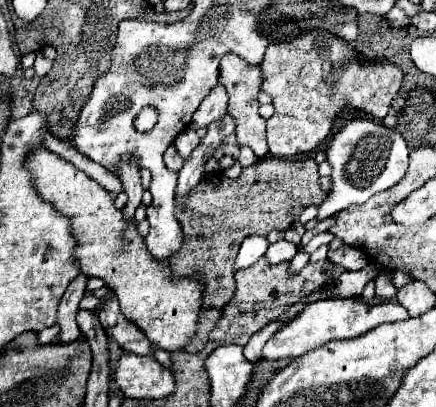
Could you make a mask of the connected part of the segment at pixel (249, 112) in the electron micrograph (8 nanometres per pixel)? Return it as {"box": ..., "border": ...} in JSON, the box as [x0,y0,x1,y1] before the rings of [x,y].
{"box":[220,55,268,159],"border":[[[224,55],[220,63],[220,83],[226,87],[228,93],[228,113],[236,121],[238,145],[248,145],[254,151],[254,155],[262,159],[264,155],[268,155],[268,147],[266,147],[266,121],[258,115],[260,103],[256,99],[260,91],[260,65],[248,67],[248,63],[244,63],[244,59],[240,59],[238,55]]]}

